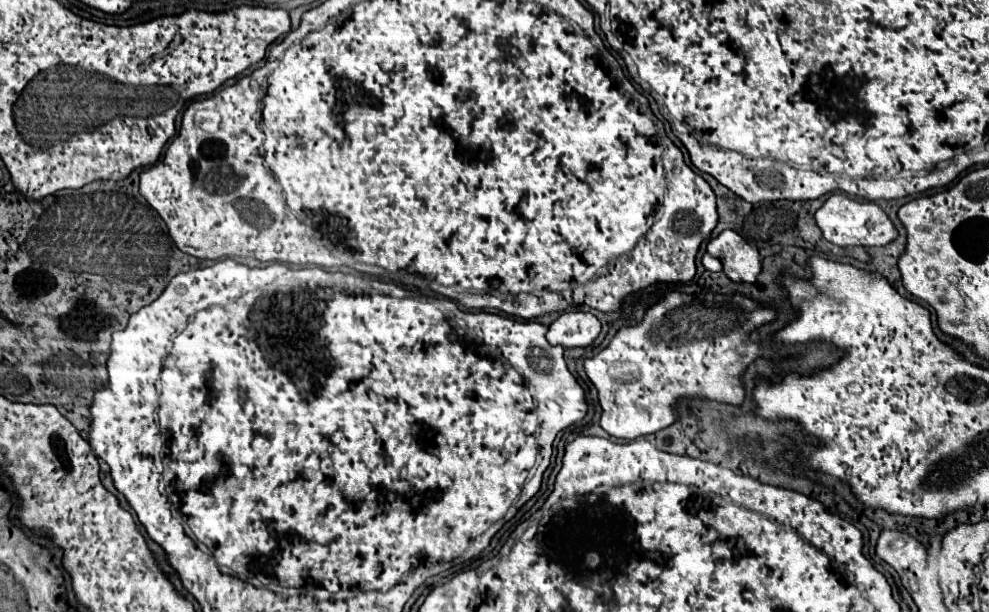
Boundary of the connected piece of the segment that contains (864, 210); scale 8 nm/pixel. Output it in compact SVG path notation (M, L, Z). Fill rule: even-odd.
M834 193L828 197L828 201L816 211L814 215L818 227L822 229L824 237L840 247L854 247L854 245L866 245L866 247L884 247L892 243L898 237L896 227L888 219L888 215L874 203L856 201L850 199L844 193Z

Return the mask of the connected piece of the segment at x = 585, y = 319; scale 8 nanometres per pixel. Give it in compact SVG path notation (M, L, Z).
M568 311L562 313L546 333L546 339L552 345L562 347L586 347L600 333L600 321L592 313Z

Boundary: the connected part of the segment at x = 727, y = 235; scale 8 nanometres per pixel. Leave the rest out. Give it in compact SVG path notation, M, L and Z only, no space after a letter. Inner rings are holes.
M724 231L708 243L708 253L718 257L724 273L738 283L756 283L762 271L762 257L756 247L746 243L736 231Z

